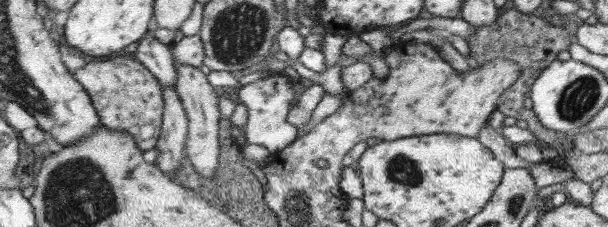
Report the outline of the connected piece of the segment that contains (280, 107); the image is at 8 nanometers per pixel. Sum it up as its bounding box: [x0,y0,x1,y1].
[238,73,300,153]

